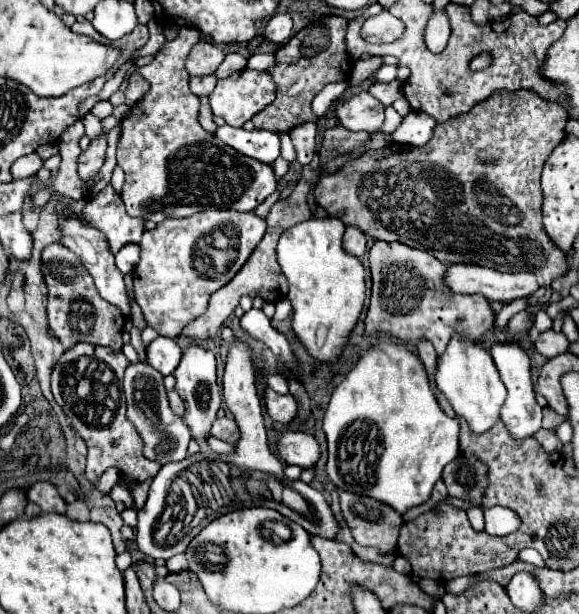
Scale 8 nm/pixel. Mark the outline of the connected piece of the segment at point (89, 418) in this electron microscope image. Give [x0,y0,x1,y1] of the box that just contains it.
[51,342,161,482]

